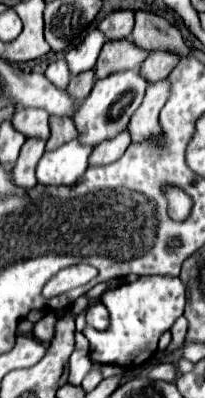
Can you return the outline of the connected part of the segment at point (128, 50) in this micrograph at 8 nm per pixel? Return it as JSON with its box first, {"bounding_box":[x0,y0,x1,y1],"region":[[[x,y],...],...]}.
{"bounding_box":[95,40,149,78],"region":[[[117,40],[117,42],[105,42],[101,48],[101,54],[95,64],[95,78],[107,78],[121,70],[139,68],[141,62],[147,58],[149,52],[137,50],[133,42],[129,40]]]}

